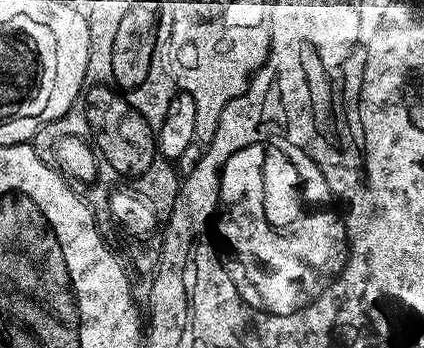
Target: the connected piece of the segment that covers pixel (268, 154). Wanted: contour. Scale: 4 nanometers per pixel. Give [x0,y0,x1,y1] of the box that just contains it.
[218,142,348,312]

